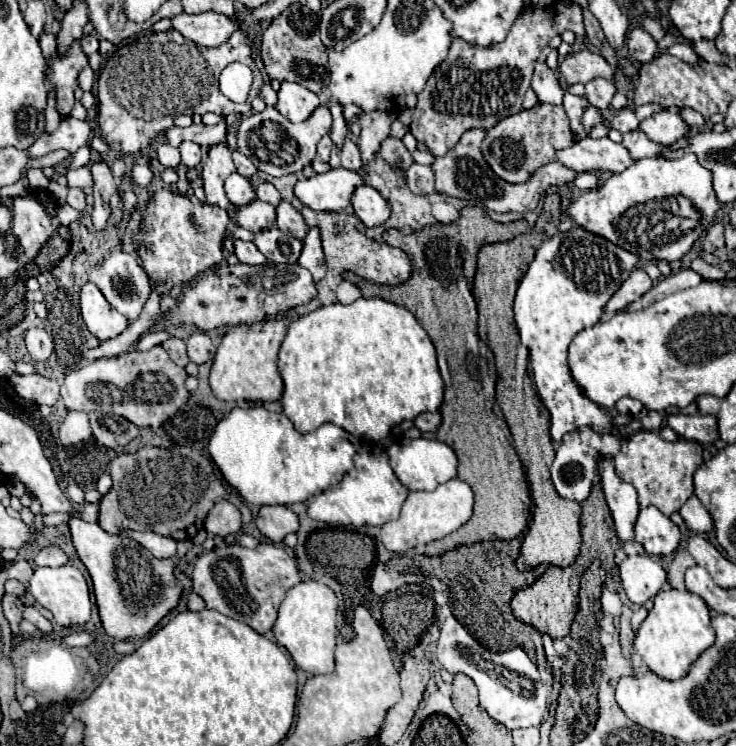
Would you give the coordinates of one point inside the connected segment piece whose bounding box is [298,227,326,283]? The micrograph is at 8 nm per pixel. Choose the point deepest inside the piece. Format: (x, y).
(312, 258)

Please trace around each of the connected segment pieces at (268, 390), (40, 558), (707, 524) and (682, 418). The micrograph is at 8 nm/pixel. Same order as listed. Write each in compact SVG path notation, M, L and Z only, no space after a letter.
M278 319L254 323L254 325L238 325L232 327L222 345L216 351L212 369L210 369L210 389L222 401L280 401L284 393L284 383L278 373L278 349L286 337L286 325Z
M44 547L34 557L34 565L38 565L38 567L60 567L66 563L68 563L68 557L64 555L64 551L60 547Z
M692 495L692 497L682 505L680 515L682 515L682 519L686 521L688 529L694 531L694 533L706 535L706 533L714 531L714 521L712 521L708 509L700 503L700 499L698 499L696 495Z
M668 415L668 427L672 427L680 437L696 443L714 443L718 439L718 427L714 415Z

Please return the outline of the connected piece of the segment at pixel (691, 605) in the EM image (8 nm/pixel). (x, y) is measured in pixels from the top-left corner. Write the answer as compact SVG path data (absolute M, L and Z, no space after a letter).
M664 589L654 597L654 607L636 631L632 641L634 653L642 657L644 665L662 679L678 681L688 675L692 663L714 645L714 629L710 627L710 611L706 603L690 591Z

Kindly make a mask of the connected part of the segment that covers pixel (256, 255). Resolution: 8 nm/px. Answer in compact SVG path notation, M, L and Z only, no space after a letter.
M234 239L234 253L236 253L238 261L246 263L246 265L262 265L262 263L266 263L266 257L250 241Z

